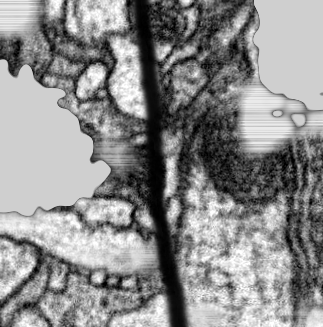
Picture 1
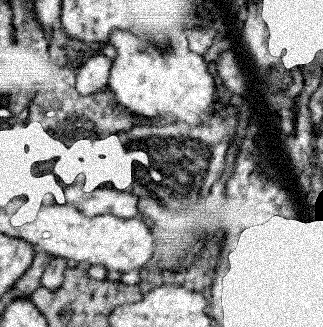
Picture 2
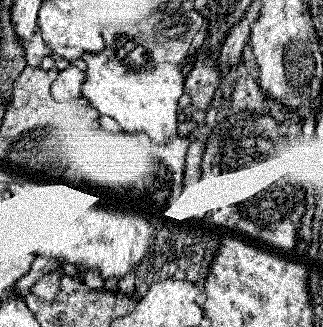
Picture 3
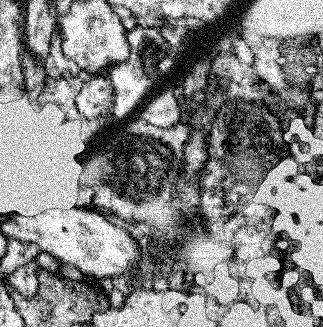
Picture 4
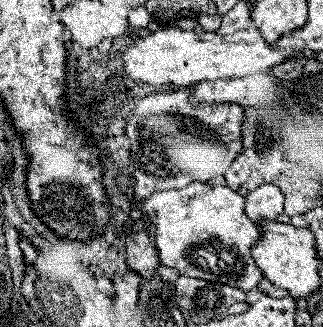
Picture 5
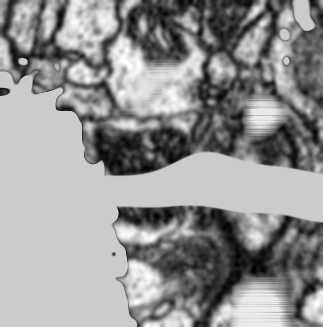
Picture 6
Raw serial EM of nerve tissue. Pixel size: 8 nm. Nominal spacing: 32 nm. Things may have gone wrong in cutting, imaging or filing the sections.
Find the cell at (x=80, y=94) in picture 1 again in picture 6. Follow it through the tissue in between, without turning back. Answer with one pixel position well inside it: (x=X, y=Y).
(x=80, y=73)

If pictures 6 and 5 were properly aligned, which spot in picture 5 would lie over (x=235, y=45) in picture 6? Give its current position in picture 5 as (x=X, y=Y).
(x=136, y=285)

